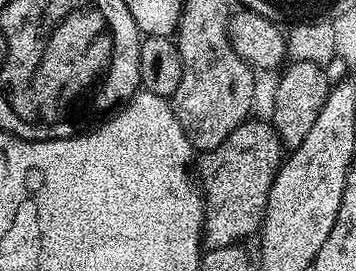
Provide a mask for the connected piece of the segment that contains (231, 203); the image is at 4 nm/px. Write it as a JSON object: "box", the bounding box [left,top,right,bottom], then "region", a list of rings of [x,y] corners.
{"box":[194,118,286,251],"region":[[[249,118],[222,145],[203,152],[195,160],[194,171],[204,196],[204,234],[202,243],[209,251],[226,245],[243,244],[264,226],[270,189],[280,164],[286,158],[286,148],[271,122]]]}

